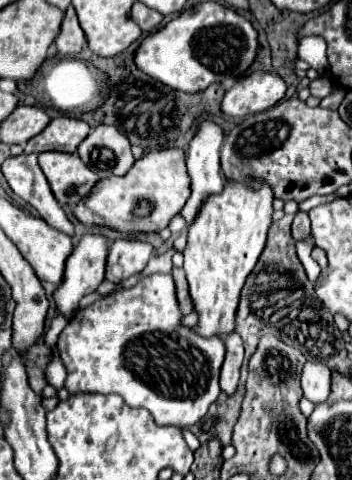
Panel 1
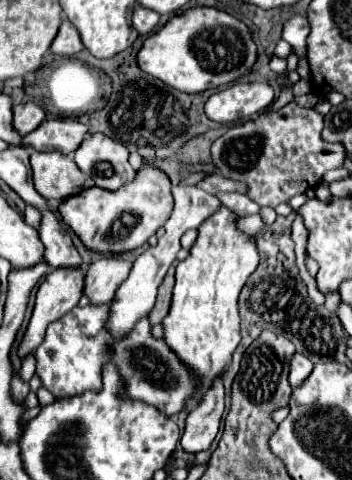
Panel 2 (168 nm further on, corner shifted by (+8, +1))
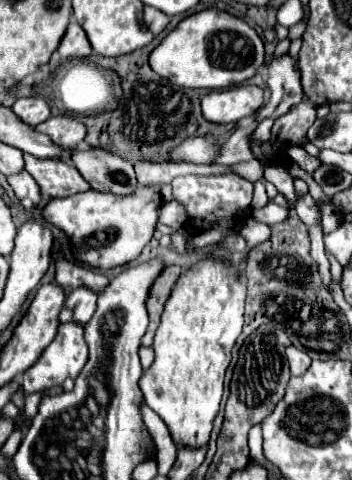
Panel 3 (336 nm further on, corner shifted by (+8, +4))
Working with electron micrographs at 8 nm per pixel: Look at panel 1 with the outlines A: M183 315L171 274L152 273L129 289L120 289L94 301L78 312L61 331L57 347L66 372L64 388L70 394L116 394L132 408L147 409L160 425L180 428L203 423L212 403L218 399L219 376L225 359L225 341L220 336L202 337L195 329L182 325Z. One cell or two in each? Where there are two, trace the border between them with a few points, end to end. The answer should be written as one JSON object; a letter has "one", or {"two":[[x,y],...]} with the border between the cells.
{"A":"one"}

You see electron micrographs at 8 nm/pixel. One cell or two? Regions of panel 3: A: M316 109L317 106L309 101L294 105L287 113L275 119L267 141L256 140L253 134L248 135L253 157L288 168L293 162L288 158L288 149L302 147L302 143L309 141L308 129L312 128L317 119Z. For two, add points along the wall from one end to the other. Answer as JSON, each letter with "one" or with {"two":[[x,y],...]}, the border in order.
{"A":"one"}

